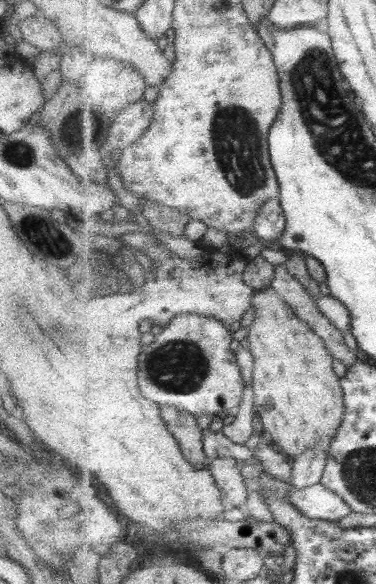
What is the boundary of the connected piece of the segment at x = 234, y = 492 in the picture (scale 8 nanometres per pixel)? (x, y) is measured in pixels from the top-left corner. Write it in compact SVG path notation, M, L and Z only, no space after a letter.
M219 459L210 462L210 467L218 485L222 488L224 495L232 502L232 505L244 507L250 497L248 480L241 473L241 463L233 459Z

